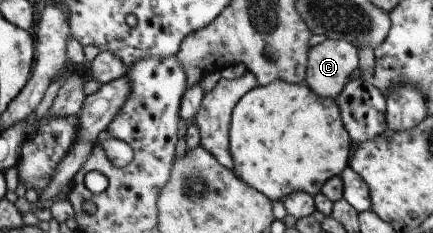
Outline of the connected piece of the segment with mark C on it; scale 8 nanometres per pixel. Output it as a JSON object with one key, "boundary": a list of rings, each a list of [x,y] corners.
{"boundary":[[[325,39],[310,47],[302,84],[321,99],[335,99],[358,64],[357,47],[344,39]]]}

